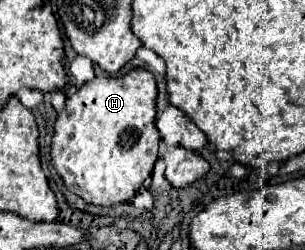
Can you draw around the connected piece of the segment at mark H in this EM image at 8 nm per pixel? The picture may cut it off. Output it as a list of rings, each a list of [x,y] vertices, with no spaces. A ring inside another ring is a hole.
[[[134,68],[122,78],[114,78],[114,76],[94,78],[84,86],[80,86],[76,94],[66,98],[66,106],[64,110],[58,112],[54,122],[50,156],[54,168],[58,170],[70,192],[78,194],[86,202],[100,206],[130,202],[130,198],[140,190],[142,182],[150,176],[154,162],[158,160],[160,138],[144,138],[158,132],[158,128],[152,122],[152,100],[154,100],[154,116],[156,116],[156,94],[158,92],[156,92],[154,74],[146,68]]]

